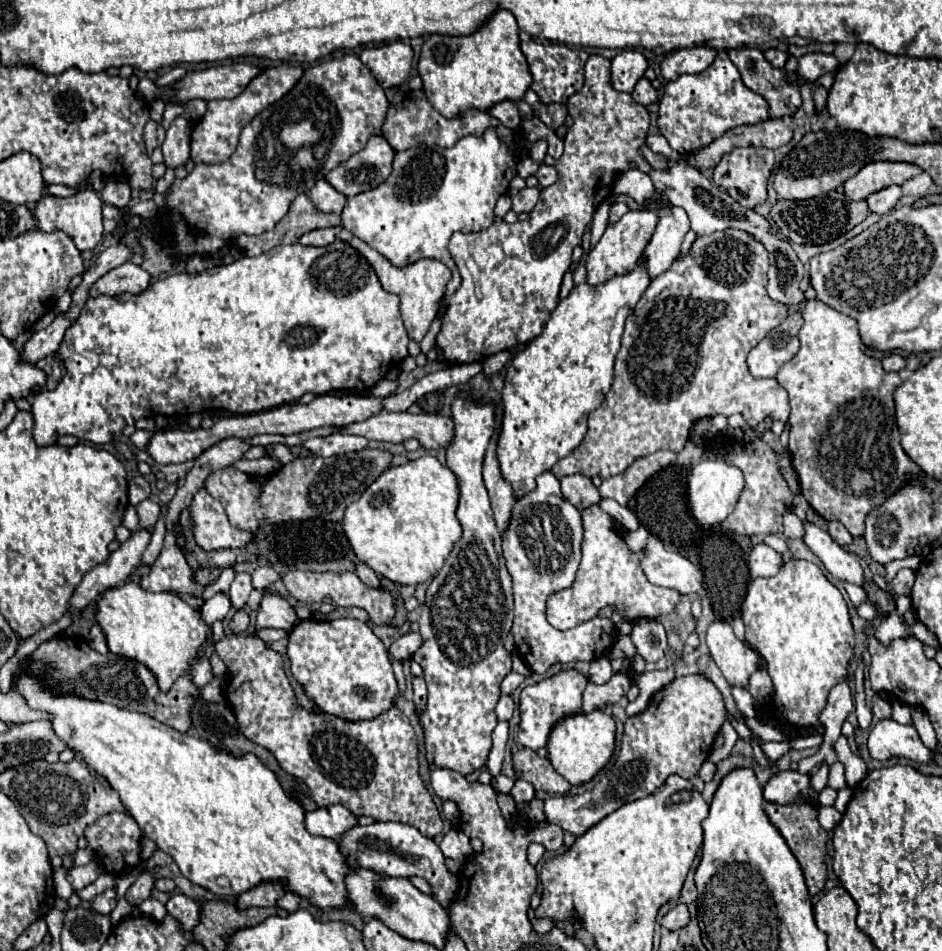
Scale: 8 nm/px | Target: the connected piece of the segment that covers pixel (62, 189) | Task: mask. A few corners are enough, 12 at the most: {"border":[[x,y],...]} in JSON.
{"border":[[46,184],[48,194],[70,197],[77,190],[65,185]]}

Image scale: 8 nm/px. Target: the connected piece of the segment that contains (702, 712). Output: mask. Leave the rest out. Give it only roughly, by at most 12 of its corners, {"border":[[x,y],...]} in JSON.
{"border":[[682,676],[626,720],[588,792],[544,800],[582,836],[670,774],[694,778],[726,722],[720,690]]}

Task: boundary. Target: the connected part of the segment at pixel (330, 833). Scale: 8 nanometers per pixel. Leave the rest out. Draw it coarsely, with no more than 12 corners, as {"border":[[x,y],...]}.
{"border":[[342,806],[306,812],[314,836],[342,838],[358,816]]}

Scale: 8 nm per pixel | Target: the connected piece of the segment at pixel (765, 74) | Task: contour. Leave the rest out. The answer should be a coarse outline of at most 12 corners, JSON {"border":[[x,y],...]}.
{"border":[[758,48],[728,50],[742,82],[770,106],[770,118],[802,106],[788,82]]}

